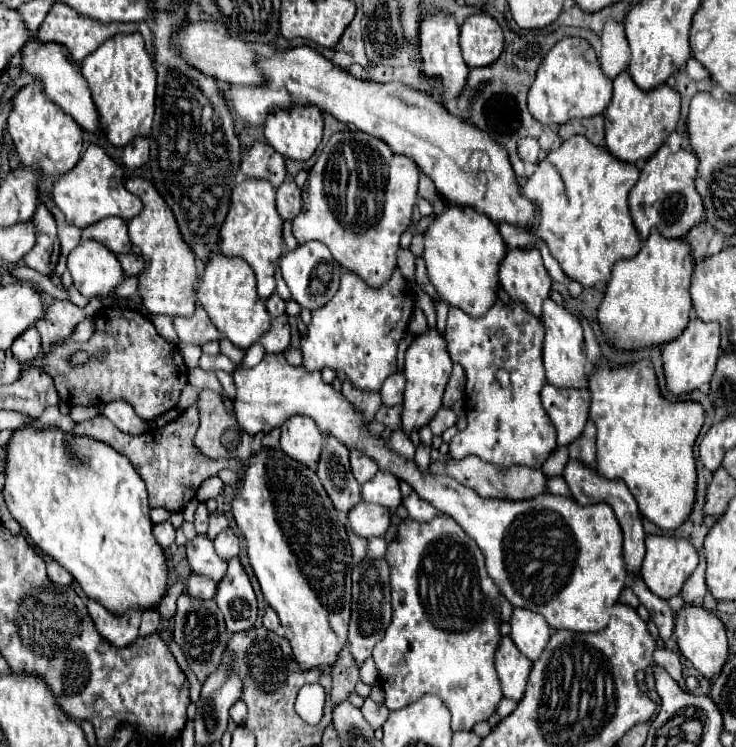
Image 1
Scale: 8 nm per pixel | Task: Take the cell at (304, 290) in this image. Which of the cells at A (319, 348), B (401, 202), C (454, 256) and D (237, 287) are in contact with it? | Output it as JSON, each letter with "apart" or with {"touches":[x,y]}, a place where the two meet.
{"A":{"touches":[332,296]},"B":{"touches":[328,249]},"C":"apart","D":"apart"}

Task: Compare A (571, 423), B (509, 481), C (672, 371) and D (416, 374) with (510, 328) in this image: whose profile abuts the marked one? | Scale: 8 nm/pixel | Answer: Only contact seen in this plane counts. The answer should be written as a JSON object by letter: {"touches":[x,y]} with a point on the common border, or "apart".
{"A":{"touches":[547,415]},"B":{"touches":[495,465]},"C":"apart","D":{"touches":[447,349]}}

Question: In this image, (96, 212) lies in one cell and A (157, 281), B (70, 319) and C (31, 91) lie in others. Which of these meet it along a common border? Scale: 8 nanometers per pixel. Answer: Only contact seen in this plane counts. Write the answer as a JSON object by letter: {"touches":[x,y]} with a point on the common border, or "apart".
{"A":{"touches":[137,196]},"B":"apart","C":{"touches":[74,166]}}

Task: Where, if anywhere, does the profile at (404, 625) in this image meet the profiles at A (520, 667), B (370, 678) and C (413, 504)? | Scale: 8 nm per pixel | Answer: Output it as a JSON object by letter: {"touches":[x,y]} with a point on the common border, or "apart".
{"A":{"touches":[496,670]},"B":{"touches":[377,669]},"C":{"touches":[423,521]}}

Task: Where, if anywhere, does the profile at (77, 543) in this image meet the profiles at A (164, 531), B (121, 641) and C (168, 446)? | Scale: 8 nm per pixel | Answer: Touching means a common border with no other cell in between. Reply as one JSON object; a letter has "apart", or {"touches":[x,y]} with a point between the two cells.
{"A":{"touches":[157,540]},"B":{"touches":[112,612]},"C":{"touches":[123,456]}}

